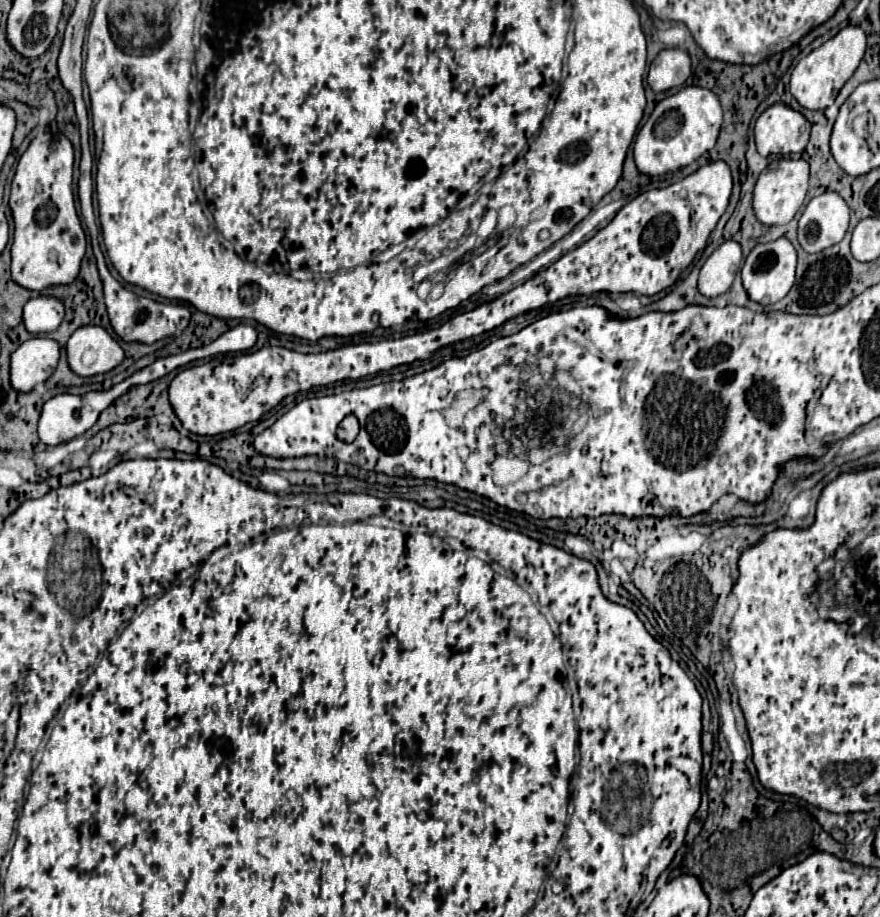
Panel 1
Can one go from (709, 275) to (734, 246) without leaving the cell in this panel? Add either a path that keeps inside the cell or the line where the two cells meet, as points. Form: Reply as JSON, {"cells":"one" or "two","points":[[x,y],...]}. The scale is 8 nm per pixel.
{"cells":"one","points":[[723,261]]}

